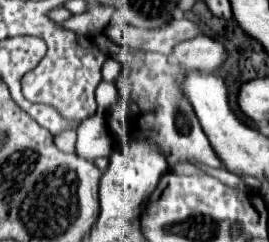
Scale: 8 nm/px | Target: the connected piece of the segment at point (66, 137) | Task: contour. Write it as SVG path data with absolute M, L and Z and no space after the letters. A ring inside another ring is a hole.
M73 130L61 132L61 134L57 134L57 138L55 138L55 146L61 148L63 152L73 152L73 142L75 142L75 132L73 132Z

